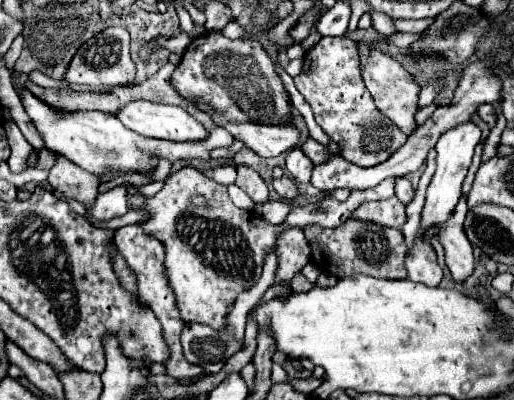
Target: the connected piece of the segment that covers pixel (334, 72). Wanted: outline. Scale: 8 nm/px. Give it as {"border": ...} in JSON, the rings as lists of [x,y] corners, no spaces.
{"border":[[[348,36],[322,38],[312,50],[306,52],[300,76],[294,78],[298,92],[312,106],[320,128],[340,144],[342,156],[352,164],[370,168],[386,162],[400,146],[406,136],[376,108],[368,88],[360,74],[358,42]]]}

